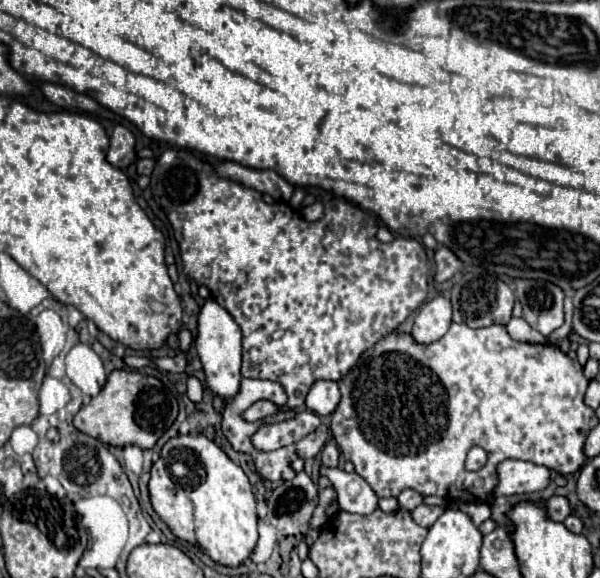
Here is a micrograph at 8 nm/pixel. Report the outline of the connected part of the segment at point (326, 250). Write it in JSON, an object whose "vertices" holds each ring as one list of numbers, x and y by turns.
{"vertices":[[168,148,162,154,162,162,158,160,158,164,152,172,152,184,150,186,152,186,154,198,158,198,164,212,168,212,168,220,170,220,170,224,174,228,174,236,180,244,180,254,184,254,184,272,190,278,194,278,198,284,204,284,206,288,210,288,216,302,230,312,230,316,236,320,236,324,242,330,242,346,244,346,242,376,280,382,288,394,288,408,292,408,292,410,304,408,304,398,306,398,306,394,314,382,318,382,318,380,342,380,348,374,348,370,356,366,356,360,368,348,372,348,372,344,376,344,376,340,394,332,428,296,428,256,426,256,422,242,418,242,414,238,404,238,404,236,398,236,390,244,380,242,376,238,378,220,370,212,362,210,360,206,354,206,348,200,340,200,340,198,330,200,326,204,324,216,316,222,308,222,308,220,300,218,300,214,296,210,290,210,286,204,266,204,262,200,260,192,246,188,238,182,214,176,212,166,206,160,196,158,192,152,182,150,182,148]]}

